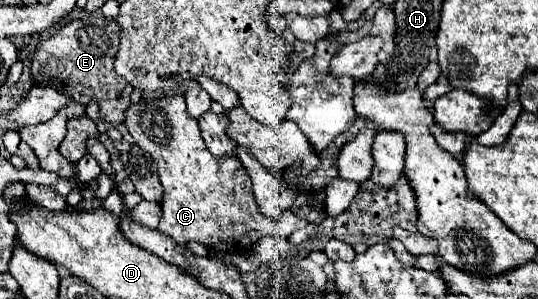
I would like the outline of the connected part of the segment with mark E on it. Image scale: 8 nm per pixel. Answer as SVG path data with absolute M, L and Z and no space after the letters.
M87 16L73 22L67 22L49 38L41 40L37 52L31 58L31 82L35 86L49 86L61 94L71 96L73 102L87 106L91 100L99 104L101 120L111 124L123 122L125 108L129 106L129 96L133 86L127 80L117 76L113 62L119 46L119 30L115 20L103 16Z

